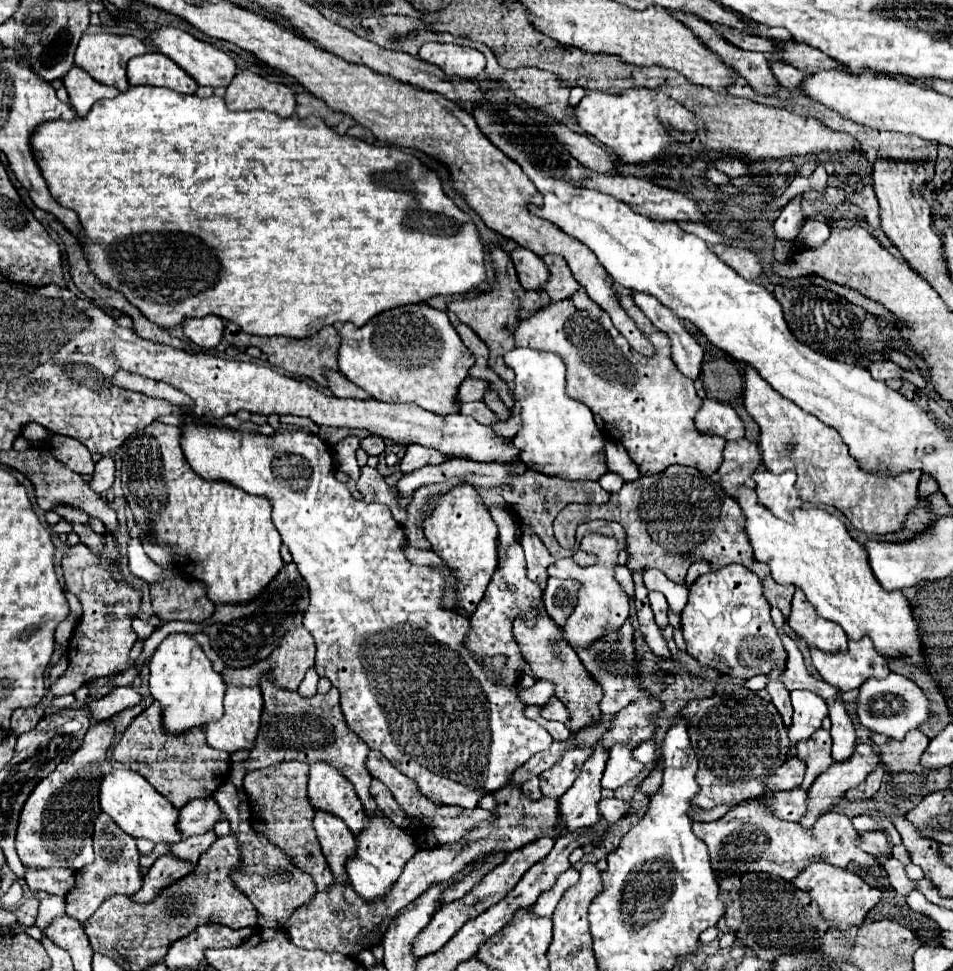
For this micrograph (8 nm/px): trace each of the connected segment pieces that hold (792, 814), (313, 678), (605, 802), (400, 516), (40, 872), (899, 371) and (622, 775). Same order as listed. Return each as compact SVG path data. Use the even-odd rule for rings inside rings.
M793 788L793 790L777 794L773 798L771 806L773 806L773 812L779 818L785 818L785 820L791 820L791 822L799 822L807 814L807 802L809 802L807 790Z
M311 666L309 672L305 674L301 686L299 686L299 692L305 694L305 696L313 696L317 692L317 682L319 682L319 674L317 674L315 666Z
M601 798L597 808L605 822L617 822L619 818L625 816L625 804L619 798Z
M371 466L361 468L361 478L357 480L357 490L363 494L365 500L387 504L393 518L399 524L405 524L407 512L399 506L399 496L387 486L387 482L383 480L383 476L379 474L377 468L371 468Z
M25 866L25 880L31 890L43 890L43 892L65 896L67 890L73 886L73 870Z
M873 362L869 366L869 372L875 380L905 380L905 374L909 374L909 370L897 366L895 362Z
M615 744L611 748L611 756L607 768L603 772L601 786L607 790L617 790L633 780L643 770L643 764L633 758L633 748L627 744Z

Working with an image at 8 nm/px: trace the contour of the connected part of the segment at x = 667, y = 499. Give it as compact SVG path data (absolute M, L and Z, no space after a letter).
M669 466L659 474L653 476L641 476L633 482L623 484L623 488L617 494L611 494L611 500L603 506L595 506L595 504L567 504L559 516L555 518L555 538L559 540L559 544L563 548L571 548L575 544L575 530L579 524L593 520L593 518L605 518L605 520L615 520L619 522L625 532L627 532L627 546L629 546L629 560L627 560L627 568L631 570L641 570L641 568L657 568L661 570L671 582L675 584L685 584L685 574L689 570L689 566L695 560L709 560L713 568L723 568L727 564L743 564L747 570L751 570L753 574L757 574L761 578L763 584L763 594L767 598L767 602L771 606L777 606L783 616L787 618L791 612L791 598L795 592L795 586L781 586L777 582L773 582L769 568L763 566L761 562L757 562L753 558L753 550L749 546L749 540L745 538L745 530L741 530L743 526L743 518L741 518L741 508L737 506L737 502L733 498L729 498L725 494L725 490L719 484L719 476L705 476L695 468L687 468L687 466Z

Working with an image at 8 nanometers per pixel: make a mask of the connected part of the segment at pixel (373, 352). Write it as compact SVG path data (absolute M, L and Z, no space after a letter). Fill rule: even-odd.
M411 304L403 308L393 308L377 314L365 326L357 328L345 322L339 330L341 346L339 346L339 372L369 392L375 400L383 402L413 402L425 410L435 414L459 412L459 404L455 402L455 394L459 384L467 378L467 370L473 366L473 354L461 342L457 330L449 322L447 314L435 310L427 304Z

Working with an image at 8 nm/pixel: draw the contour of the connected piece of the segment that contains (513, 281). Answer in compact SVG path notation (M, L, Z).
M495 248L491 252L493 262L495 262L495 272L497 272L497 284L481 294L479 298L465 298L465 300L451 300L449 302L449 310L465 324L469 324L473 328L473 332L487 344L489 348L489 366L505 366L503 356L505 352L513 350L513 330L517 328L517 324L525 318L531 318L539 308L541 308L541 300L539 300L539 292L529 292L521 286L517 272L513 268L511 258L501 250Z

